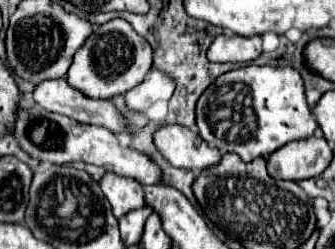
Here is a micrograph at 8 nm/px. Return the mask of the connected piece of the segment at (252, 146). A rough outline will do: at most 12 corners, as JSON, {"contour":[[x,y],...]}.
{"contour":[[248,65],[198,99],[200,137],[246,163],[318,129],[294,67]]}

